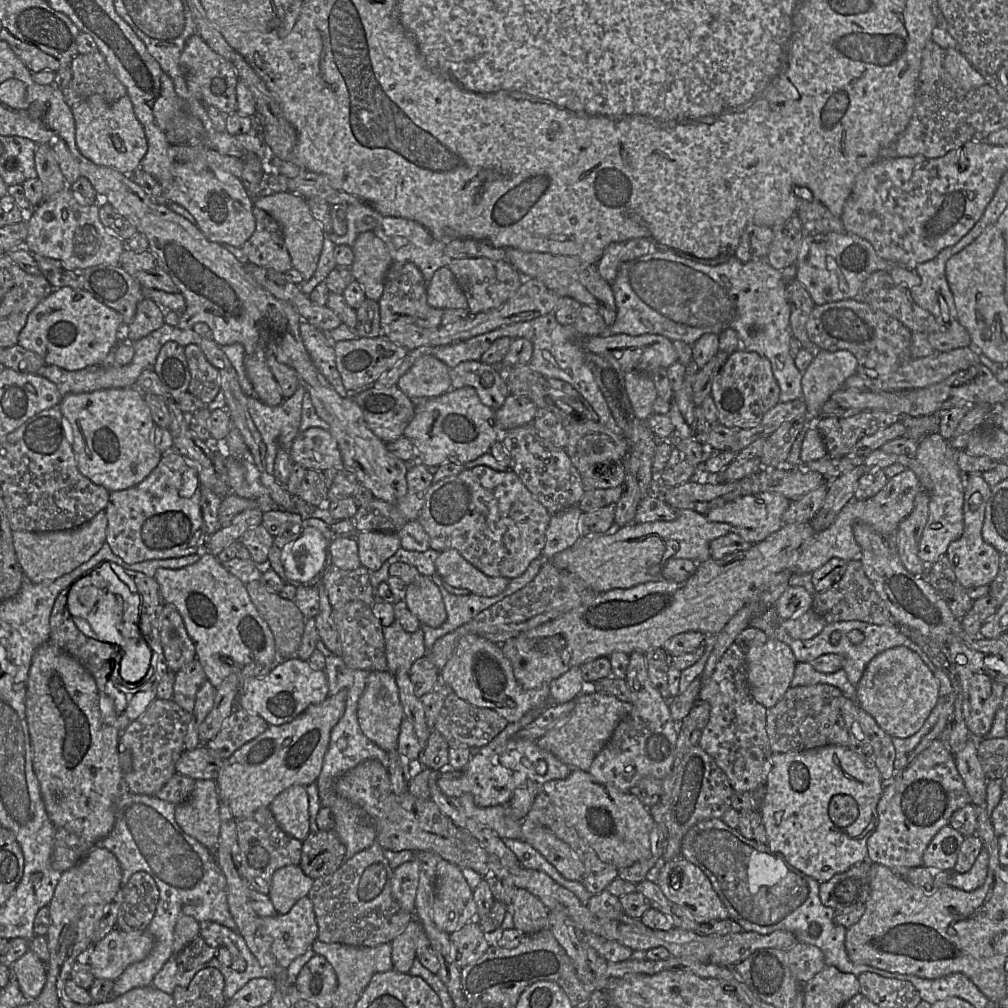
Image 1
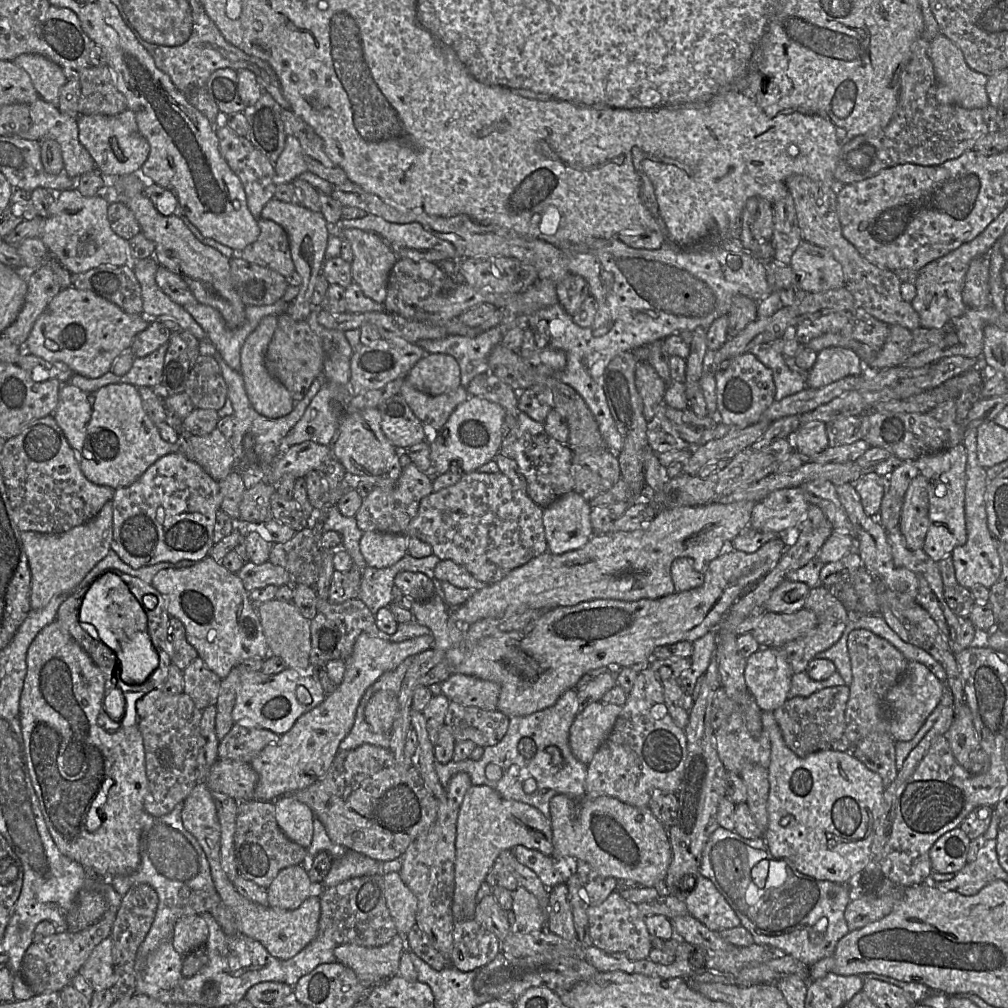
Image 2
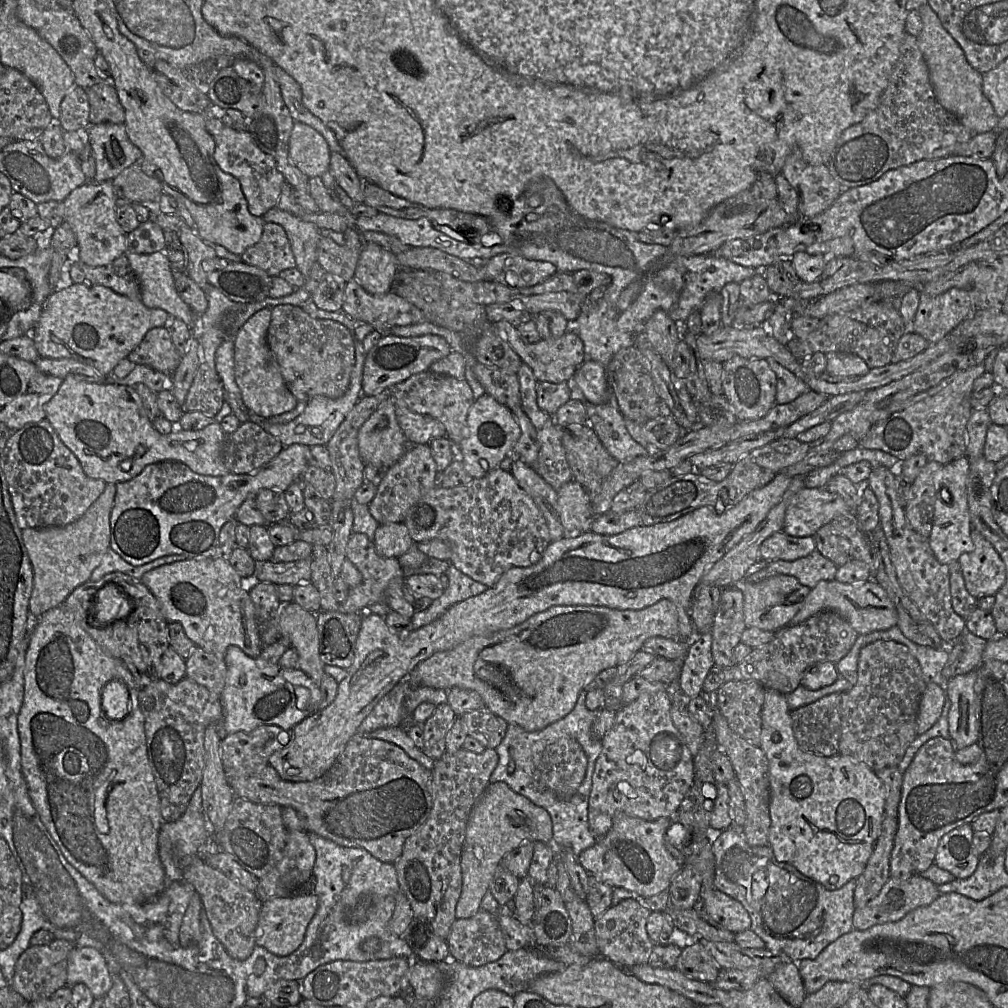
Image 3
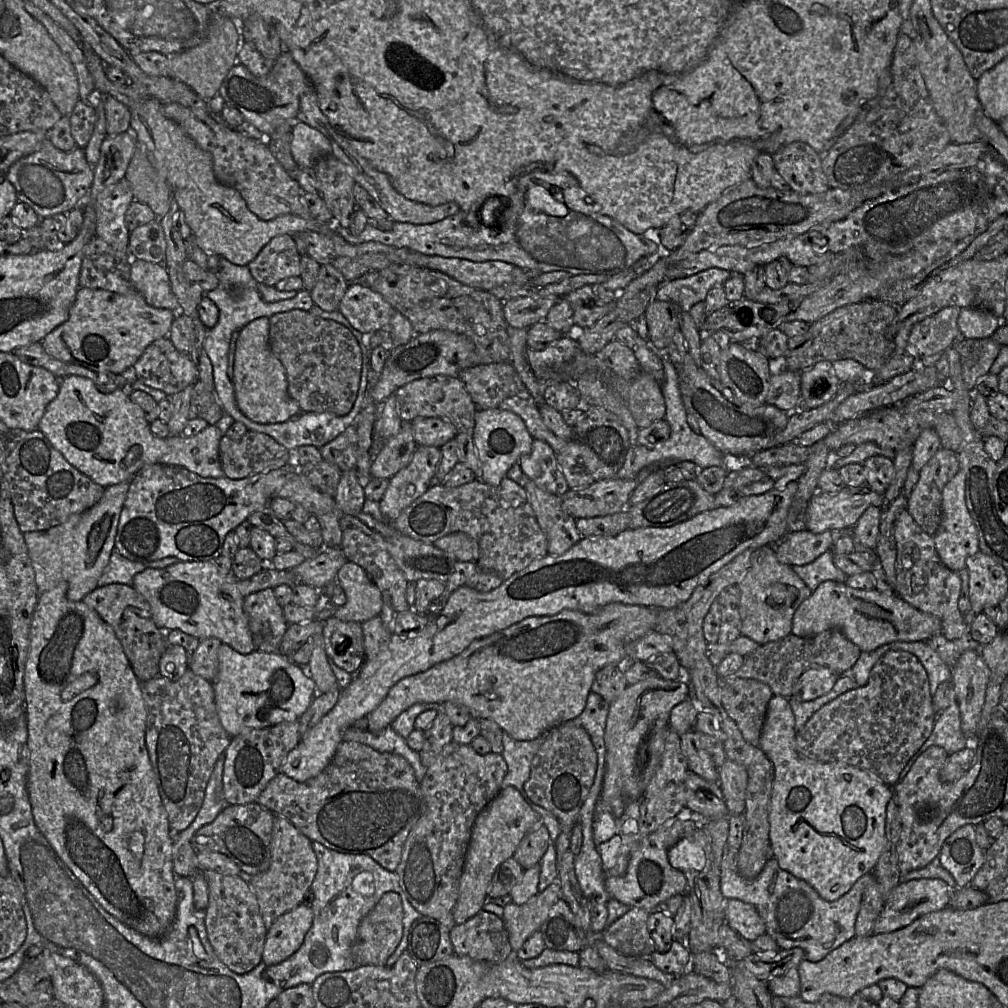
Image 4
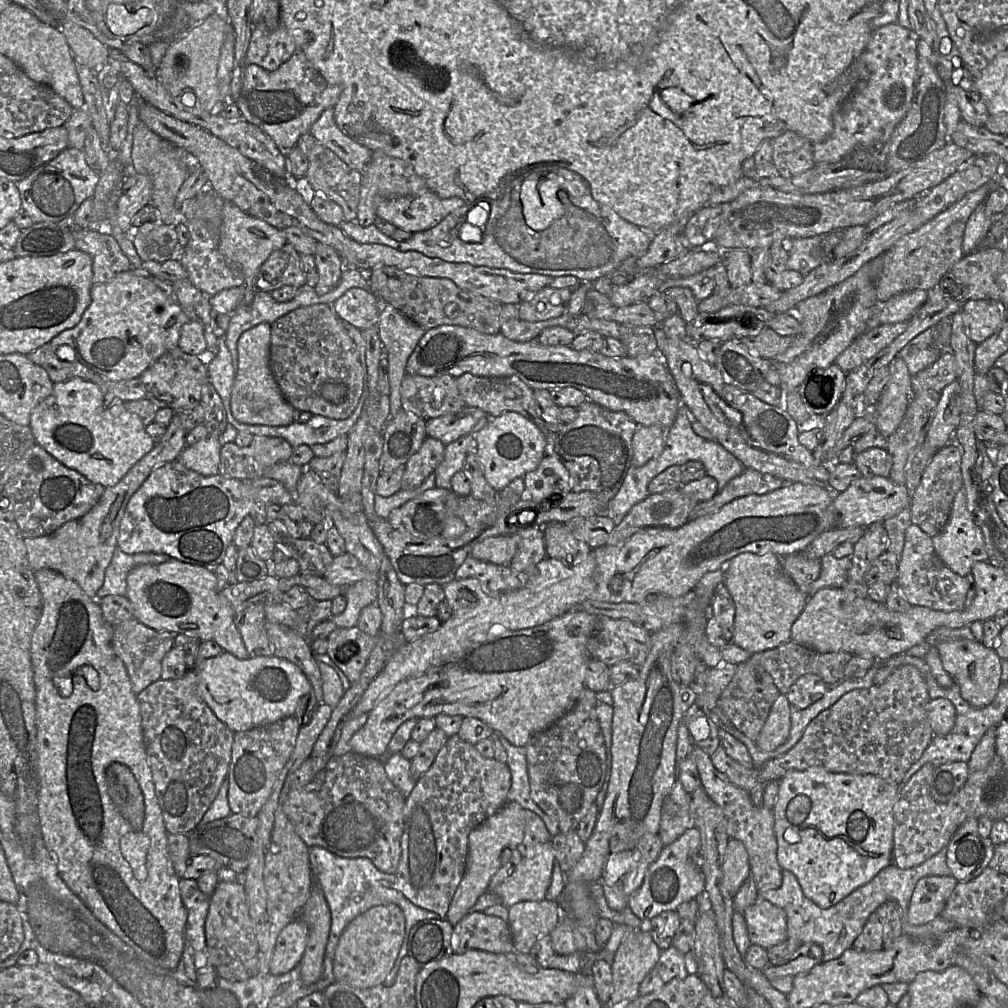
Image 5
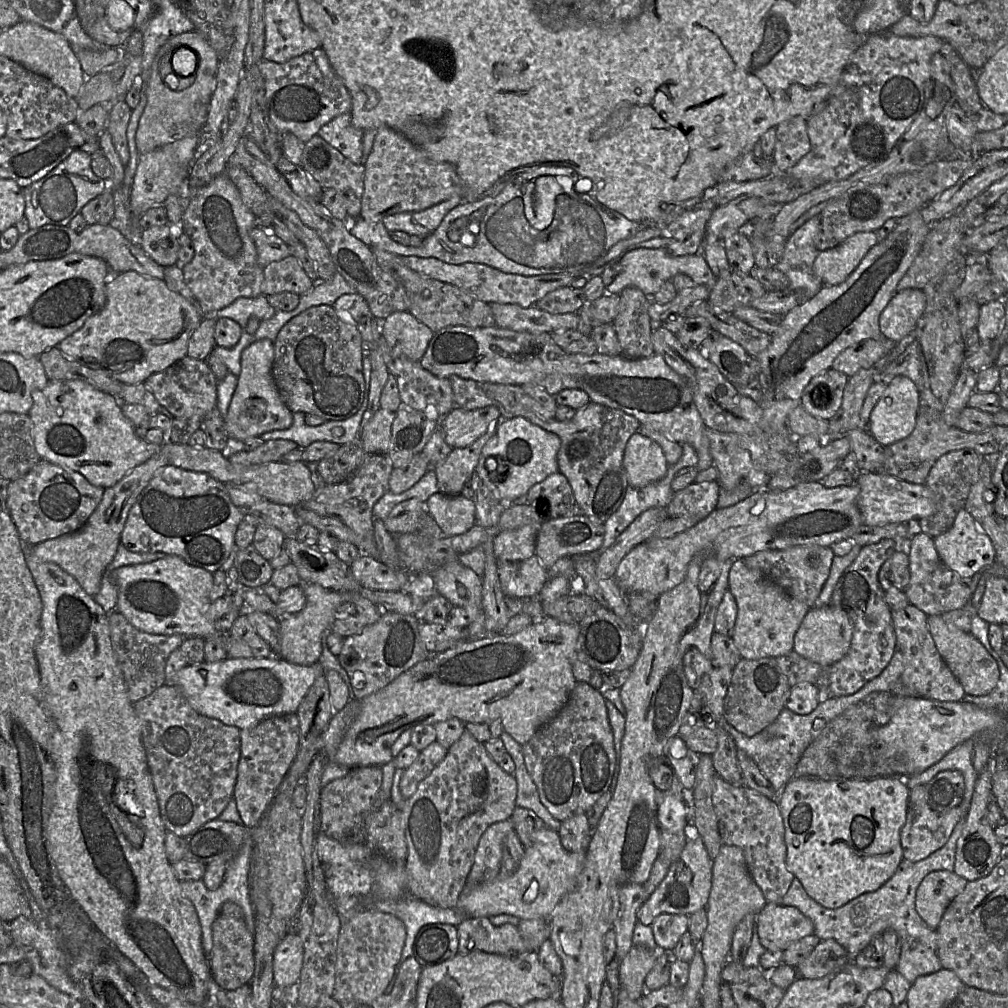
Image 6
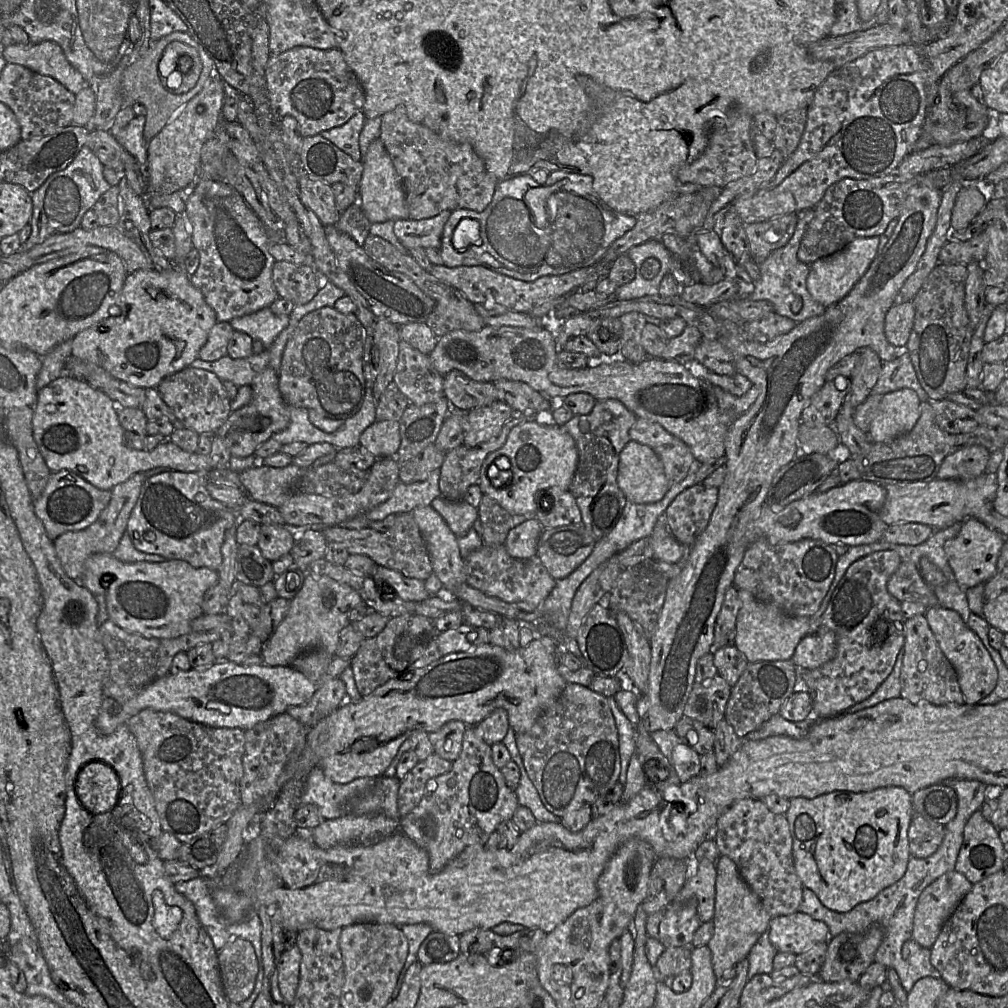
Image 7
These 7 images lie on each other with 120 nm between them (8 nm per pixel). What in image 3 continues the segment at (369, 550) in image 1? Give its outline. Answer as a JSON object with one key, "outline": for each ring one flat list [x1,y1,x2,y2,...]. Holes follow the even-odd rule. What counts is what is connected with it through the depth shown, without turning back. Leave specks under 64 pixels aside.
{"outline":[[404,523,380,524,372,541,376,552,387,558,398,558,414,543]]}

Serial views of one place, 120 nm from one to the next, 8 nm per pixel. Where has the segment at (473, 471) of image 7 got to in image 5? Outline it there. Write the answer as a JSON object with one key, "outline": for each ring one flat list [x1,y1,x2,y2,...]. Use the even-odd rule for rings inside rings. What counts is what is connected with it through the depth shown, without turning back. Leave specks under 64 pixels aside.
{"outline":[[490,417,481,418,467,435,446,445,444,458,435,470,436,487,451,489,452,477,454,474,464,469,464,463,467,455,471,452,476,452,477,454,477,434,487,425,489,418]]}

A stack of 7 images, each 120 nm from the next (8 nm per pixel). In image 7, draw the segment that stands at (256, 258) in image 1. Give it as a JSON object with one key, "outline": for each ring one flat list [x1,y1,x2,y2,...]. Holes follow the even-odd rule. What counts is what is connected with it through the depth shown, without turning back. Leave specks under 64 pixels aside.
{"outline":[[275,261,272,280,279,297,288,299,295,305,310,302,319,291,314,268,305,264]]}

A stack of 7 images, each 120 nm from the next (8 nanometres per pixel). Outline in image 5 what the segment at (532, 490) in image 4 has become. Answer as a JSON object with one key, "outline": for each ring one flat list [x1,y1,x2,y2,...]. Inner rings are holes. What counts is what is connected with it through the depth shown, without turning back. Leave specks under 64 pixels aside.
{"outline":[[560,522,549,523,544,527,544,541,547,557,560,559,568,565,583,562,592,550,565,523]]}

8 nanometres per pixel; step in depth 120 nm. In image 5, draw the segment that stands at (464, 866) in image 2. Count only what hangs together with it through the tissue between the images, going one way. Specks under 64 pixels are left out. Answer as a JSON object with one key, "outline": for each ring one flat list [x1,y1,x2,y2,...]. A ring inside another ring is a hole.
{"outline":[[507,801,499,811,470,832,466,869,446,915,451,925,455,926,466,916,479,897,489,890,492,877,502,865,503,851,514,849,521,844,524,829,525,809,515,801]]}

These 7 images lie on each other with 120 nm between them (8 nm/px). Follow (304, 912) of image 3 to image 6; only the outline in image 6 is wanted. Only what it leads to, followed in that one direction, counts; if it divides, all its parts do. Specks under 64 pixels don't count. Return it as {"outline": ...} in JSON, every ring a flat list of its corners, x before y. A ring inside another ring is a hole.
{"outline":[[286,934,274,952,275,987,286,988,299,981,303,958,304,948,299,934]]}

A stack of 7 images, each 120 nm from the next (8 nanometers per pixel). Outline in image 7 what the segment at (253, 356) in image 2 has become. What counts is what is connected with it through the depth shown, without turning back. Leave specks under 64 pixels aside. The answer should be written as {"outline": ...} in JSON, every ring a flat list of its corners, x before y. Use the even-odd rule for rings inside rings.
{"outline":[[268,365,257,374,250,385,252,389,251,401,239,409,233,410,216,432,224,441,232,456,243,458,253,455,261,443,289,425,288,404,284,401,279,391,278,383,277,372,271,365]]}

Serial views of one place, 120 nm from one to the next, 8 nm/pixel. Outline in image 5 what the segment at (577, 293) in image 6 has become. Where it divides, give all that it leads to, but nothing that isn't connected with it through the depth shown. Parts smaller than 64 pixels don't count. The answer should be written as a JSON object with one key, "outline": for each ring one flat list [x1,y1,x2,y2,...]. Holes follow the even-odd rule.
{"outline":[[543,288,528,300,521,302,519,316,521,319,536,322,556,318,566,313,574,288]]}

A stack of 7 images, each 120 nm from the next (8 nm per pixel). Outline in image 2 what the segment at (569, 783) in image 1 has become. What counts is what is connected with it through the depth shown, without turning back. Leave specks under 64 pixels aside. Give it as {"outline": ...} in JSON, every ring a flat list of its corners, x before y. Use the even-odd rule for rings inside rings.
{"outline":[[557,794,550,801,553,854,556,861,575,858,586,861,600,874,640,886,665,884,672,860,667,831,648,807,635,807,614,797,585,796,574,800]]}

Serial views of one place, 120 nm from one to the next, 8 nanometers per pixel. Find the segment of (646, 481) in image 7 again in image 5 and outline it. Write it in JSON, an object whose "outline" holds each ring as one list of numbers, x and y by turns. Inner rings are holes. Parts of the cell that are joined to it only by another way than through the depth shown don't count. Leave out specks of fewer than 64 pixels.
{"outline":[[638,426,633,440,633,465,639,467,659,457,666,446,666,430,660,426]]}

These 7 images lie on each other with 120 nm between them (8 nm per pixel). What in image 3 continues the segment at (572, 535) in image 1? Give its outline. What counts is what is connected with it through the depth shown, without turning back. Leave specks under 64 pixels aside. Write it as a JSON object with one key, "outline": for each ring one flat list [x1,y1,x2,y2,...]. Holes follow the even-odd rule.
{"outline":[[572,480,557,491,557,510,566,535,578,535,590,531,593,519,590,494]]}

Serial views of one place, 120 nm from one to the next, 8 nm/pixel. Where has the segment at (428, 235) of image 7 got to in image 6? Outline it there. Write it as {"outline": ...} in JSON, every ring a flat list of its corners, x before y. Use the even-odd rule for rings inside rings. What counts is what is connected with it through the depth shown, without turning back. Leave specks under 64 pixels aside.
{"outline":[[456,195,422,211,386,216,382,222,389,232,403,231,424,239,438,228,449,211,462,203,462,197]]}

